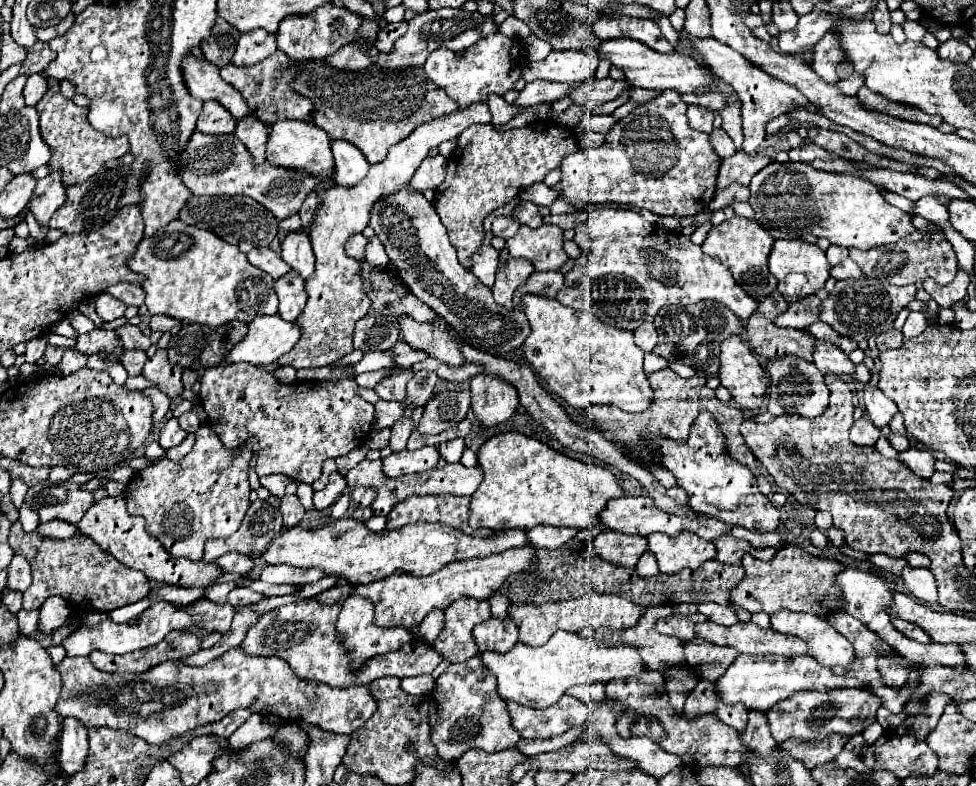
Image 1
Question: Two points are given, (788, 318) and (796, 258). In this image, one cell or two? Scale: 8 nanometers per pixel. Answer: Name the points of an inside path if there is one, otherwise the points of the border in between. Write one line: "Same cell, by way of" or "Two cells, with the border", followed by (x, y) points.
Two cells, with the border (787, 304), (796, 302), (800, 299), (805, 299), (808, 295), (816, 294)

